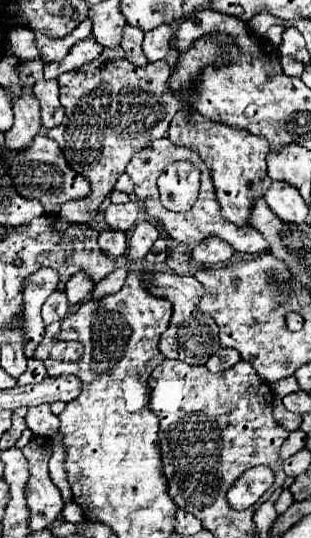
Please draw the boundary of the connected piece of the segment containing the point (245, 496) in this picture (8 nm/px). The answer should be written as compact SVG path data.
M256 466L246 470L228 492L230 506L236 510L250 508L272 486L272 482L274 482L274 474L268 466Z

